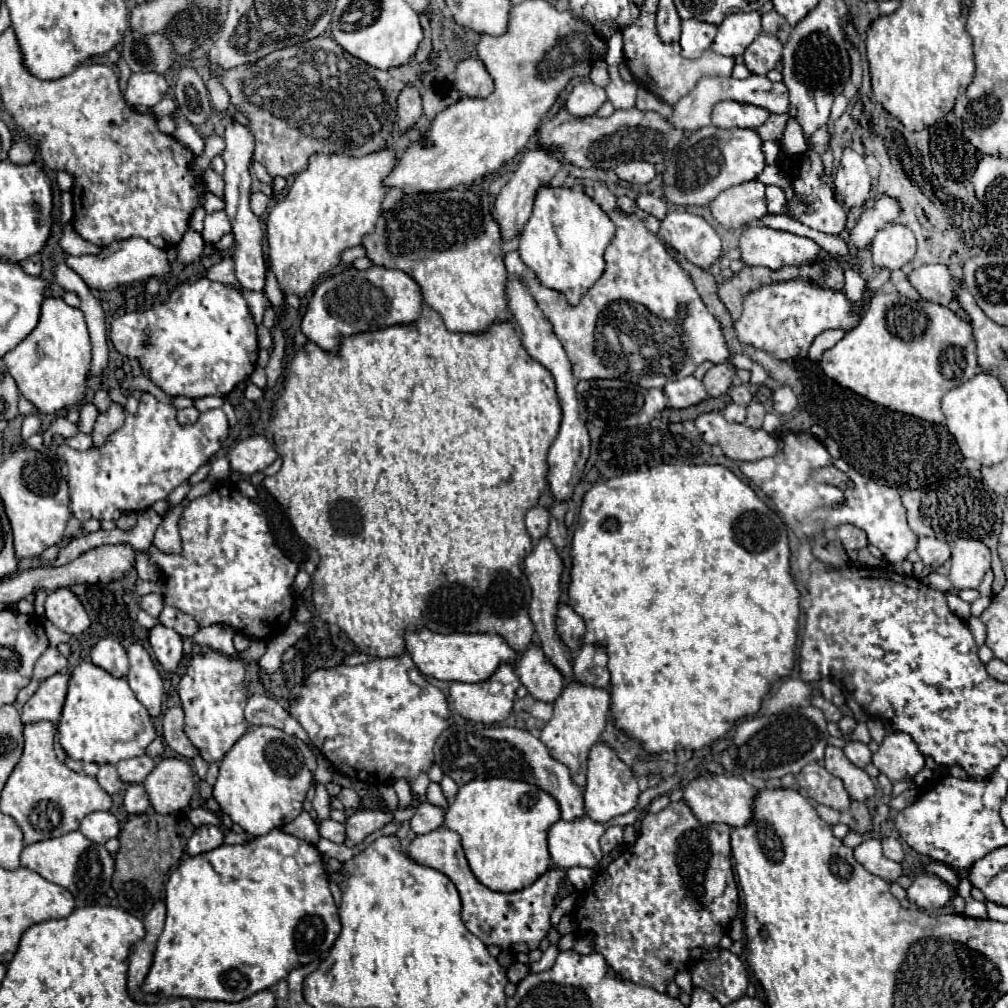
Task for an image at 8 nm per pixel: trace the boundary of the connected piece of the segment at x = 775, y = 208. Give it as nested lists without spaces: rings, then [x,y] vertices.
[[[766,186],[766,200],[768,200],[768,212],[770,214],[784,214],[786,212],[786,196],[778,186]]]

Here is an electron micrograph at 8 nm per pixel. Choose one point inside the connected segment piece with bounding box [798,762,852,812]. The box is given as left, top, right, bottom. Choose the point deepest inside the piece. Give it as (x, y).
(825, 788)

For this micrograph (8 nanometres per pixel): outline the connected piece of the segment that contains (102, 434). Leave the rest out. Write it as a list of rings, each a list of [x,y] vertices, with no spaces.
[[[114,402],[106,414],[98,416],[98,420],[94,424],[94,446],[96,448],[100,448],[108,440],[108,436],[124,424],[124,416],[126,416],[124,410]]]

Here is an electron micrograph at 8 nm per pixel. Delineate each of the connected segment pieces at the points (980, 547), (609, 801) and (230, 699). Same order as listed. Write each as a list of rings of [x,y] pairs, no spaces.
[[[958,538],[952,544],[950,582],[956,590],[978,588],[984,574],[990,570],[990,548],[980,540]]]
[[[594,744],[590,750],[590,760],[588,760],[588,778],[584,786],[584,810],[586,816],[592,818],[594,822],[608,822],[614,816],[626,814],[636,808],[638,804],[638,780],[632,774],[632,770],[618,758],[616,750],[610,748],[608,744]]]
[[[218,650],[192,654],[186,672],[178,682],[178,696],[184,710],[184,732],[208,762],[220,762],[236,740],[248,730],[244,706],[248,700],[246,666],[240,658],[230,658]]]

